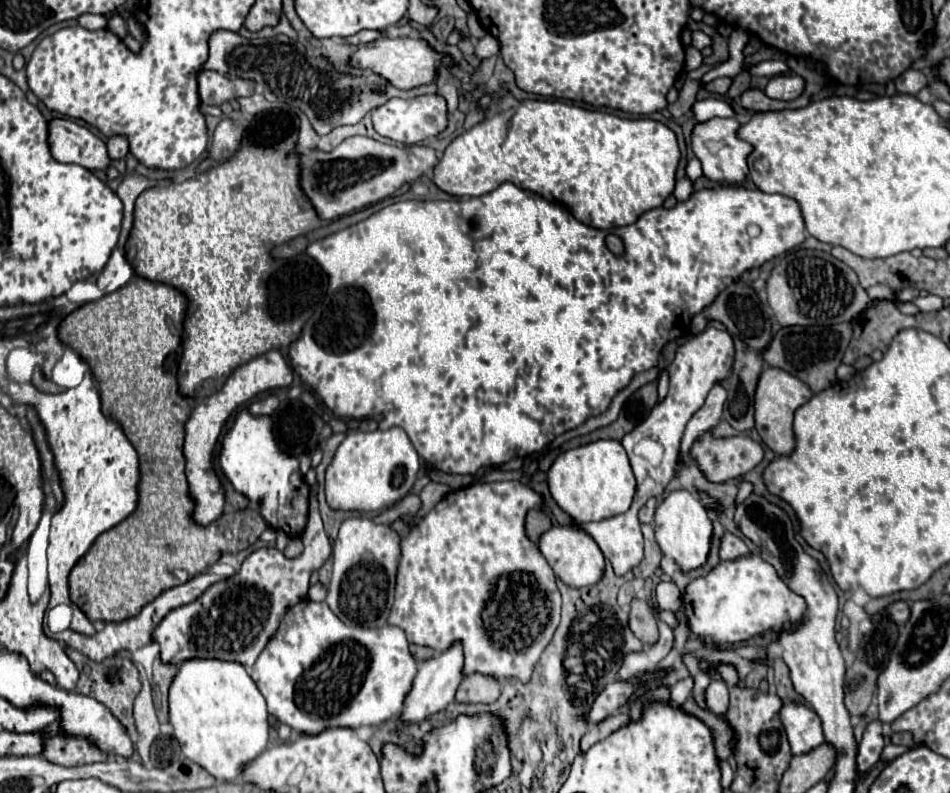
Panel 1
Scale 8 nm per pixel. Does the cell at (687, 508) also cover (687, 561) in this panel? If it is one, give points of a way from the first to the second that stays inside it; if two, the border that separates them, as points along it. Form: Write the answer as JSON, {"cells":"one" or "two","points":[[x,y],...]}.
{"cells":"one","points":[[683,534]]}

